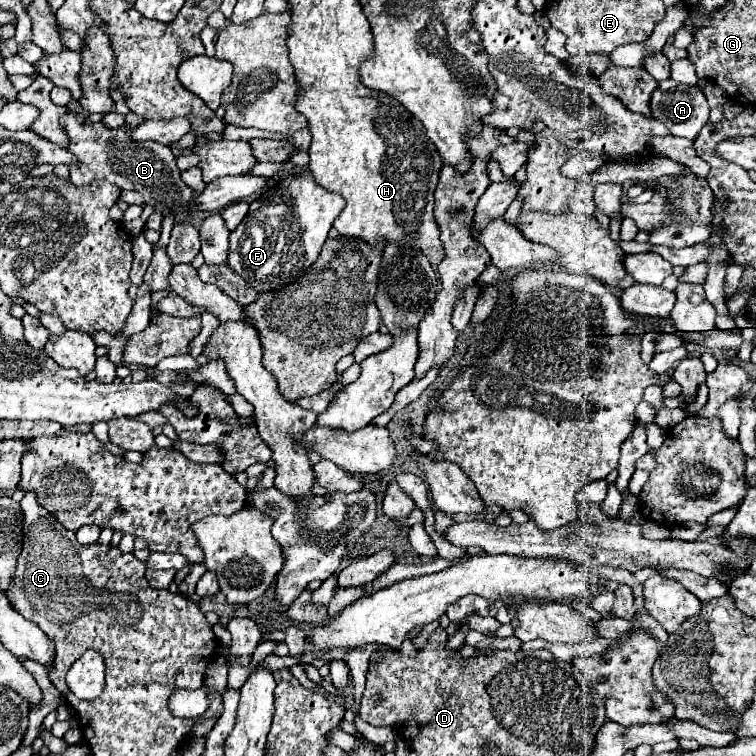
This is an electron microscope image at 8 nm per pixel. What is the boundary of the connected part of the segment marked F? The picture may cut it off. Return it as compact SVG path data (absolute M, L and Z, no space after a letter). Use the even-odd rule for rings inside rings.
M310 171L284 173L272 187L250 203L250 211L230 233L230 267L250 281L256 291L272 291L276 285L296 281L316 261L328 231L344 209L344 199L316 185ZM274 229L274 237L272 237Z

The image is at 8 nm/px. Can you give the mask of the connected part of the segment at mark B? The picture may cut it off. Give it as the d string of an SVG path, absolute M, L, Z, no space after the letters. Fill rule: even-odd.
M72 111L60 117L60 125L68 135L66 149L76 157L76 163L70 165L70 181L74 185L88 185L88 181L106 179L120 189L138 191L142 197L148 195L148 201L154 203L156 211L162 215L172 213L176 223L190 219L190 215L194 213L190 205L194 193L188 185L182 183L176 159L168 145L160 145L156 141L136 143L126 127L108 129L102 121L92 125L86 123L86 115L78 115Z

